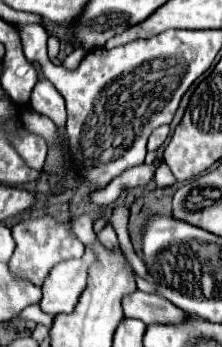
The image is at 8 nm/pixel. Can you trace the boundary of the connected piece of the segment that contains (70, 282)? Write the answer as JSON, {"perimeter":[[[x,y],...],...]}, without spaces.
{"perimeter":[[[87,248],[81,258],[65,260],[57,264],[41,286],[43,292],[39,300],[41,310],[51,316],[73,312],[81,296],[81,290],[85,290],[87,270],[93,262],[95,262],[95,254],[91,254],[91,250]]]}

